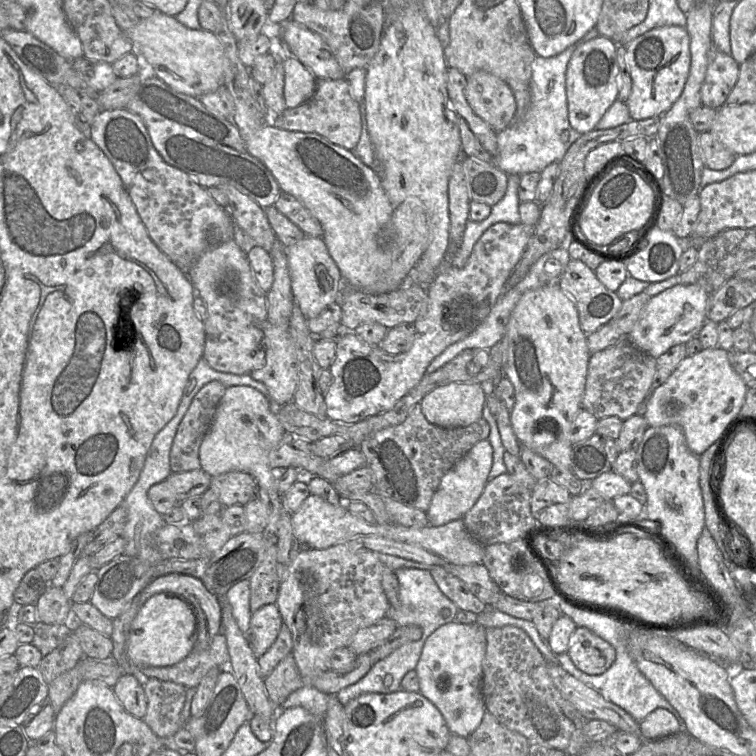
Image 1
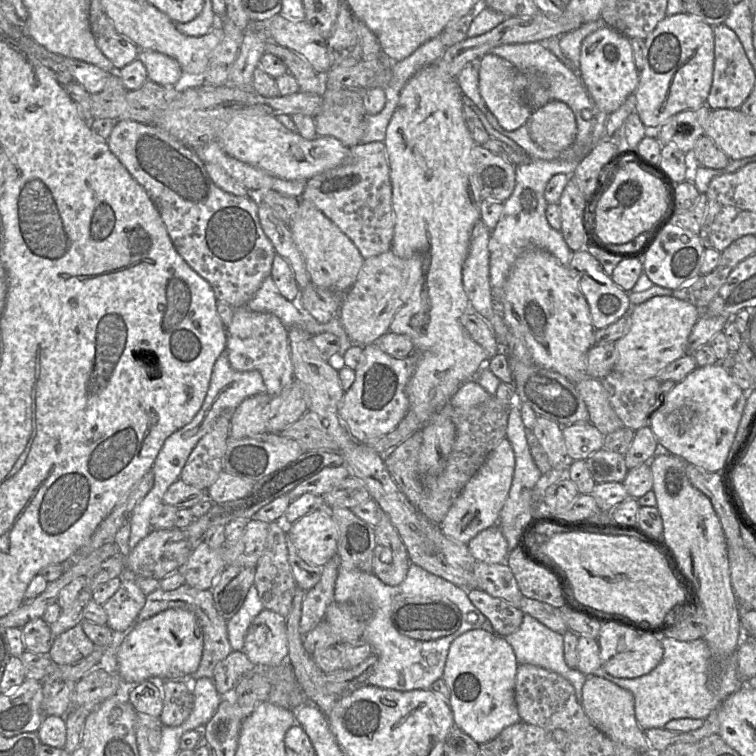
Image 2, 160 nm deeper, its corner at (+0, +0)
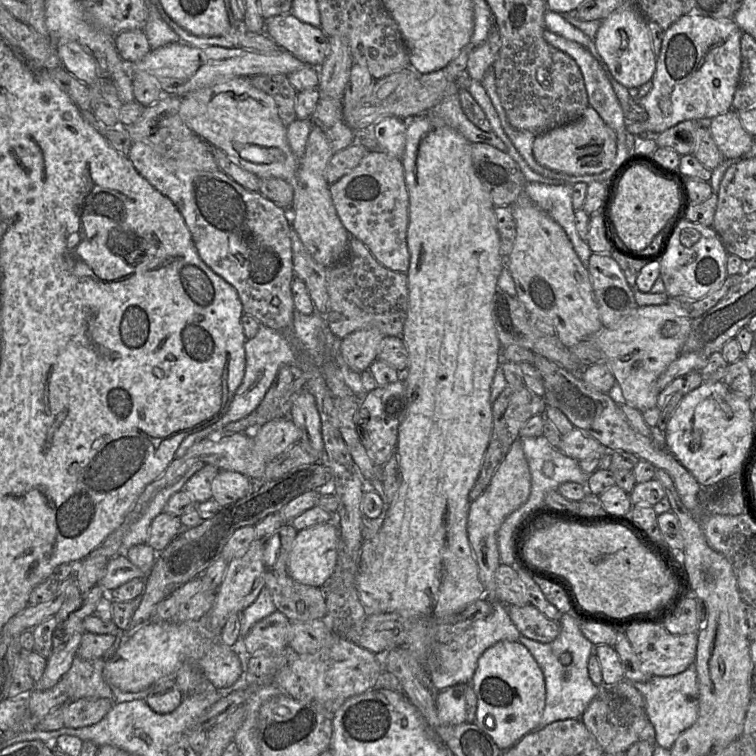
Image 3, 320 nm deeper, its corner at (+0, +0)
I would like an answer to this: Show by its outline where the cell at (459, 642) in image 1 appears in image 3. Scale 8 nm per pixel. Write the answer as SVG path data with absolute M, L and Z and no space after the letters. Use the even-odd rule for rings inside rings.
M500 641L478 659L470 684L477 697L475 724L505 751L540 723L546 703L543 672L531 652L519 642Z

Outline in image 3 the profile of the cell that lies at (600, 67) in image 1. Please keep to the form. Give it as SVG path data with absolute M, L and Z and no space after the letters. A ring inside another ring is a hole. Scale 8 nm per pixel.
M630 1L601 22L593 41L598 57L614 81L638 89L652 80L657 56L652 49L649 25Z

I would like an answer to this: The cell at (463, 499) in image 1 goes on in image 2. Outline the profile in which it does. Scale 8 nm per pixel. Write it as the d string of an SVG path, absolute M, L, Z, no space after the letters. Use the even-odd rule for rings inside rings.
M504 438L490 453L477 474L465 485L448 513L438 524L451 540L467 545L481 531L495 527L508 498L515 470L515 454L510 441Z

